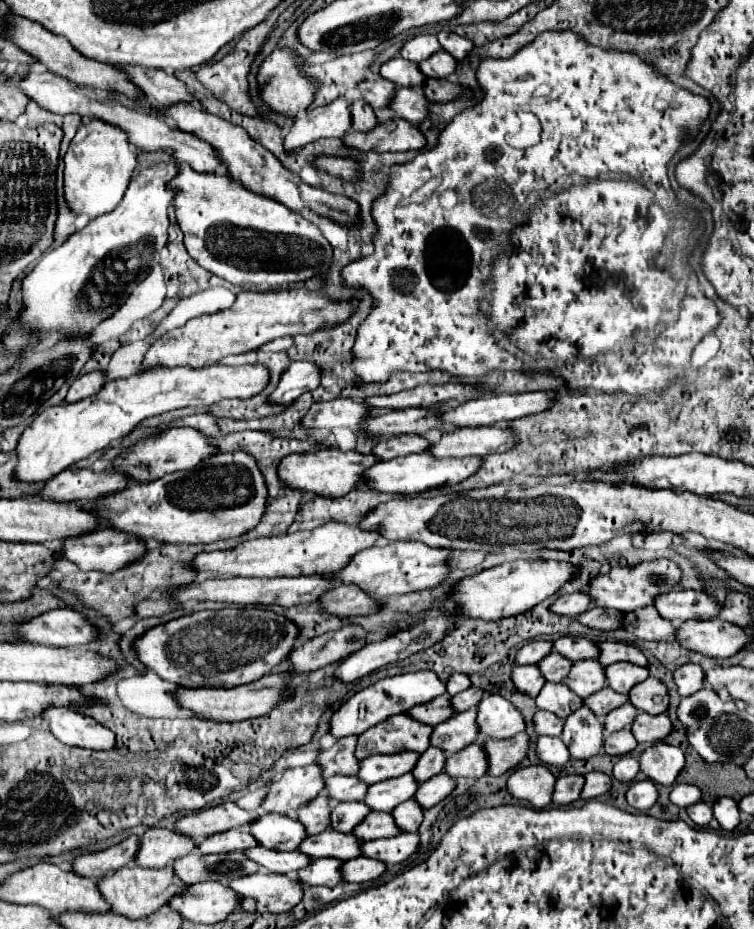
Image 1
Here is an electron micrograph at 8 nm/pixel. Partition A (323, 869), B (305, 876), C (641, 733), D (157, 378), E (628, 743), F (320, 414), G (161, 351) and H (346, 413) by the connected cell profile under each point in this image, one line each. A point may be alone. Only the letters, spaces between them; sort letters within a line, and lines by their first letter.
A B
C
D
E
F H
G

